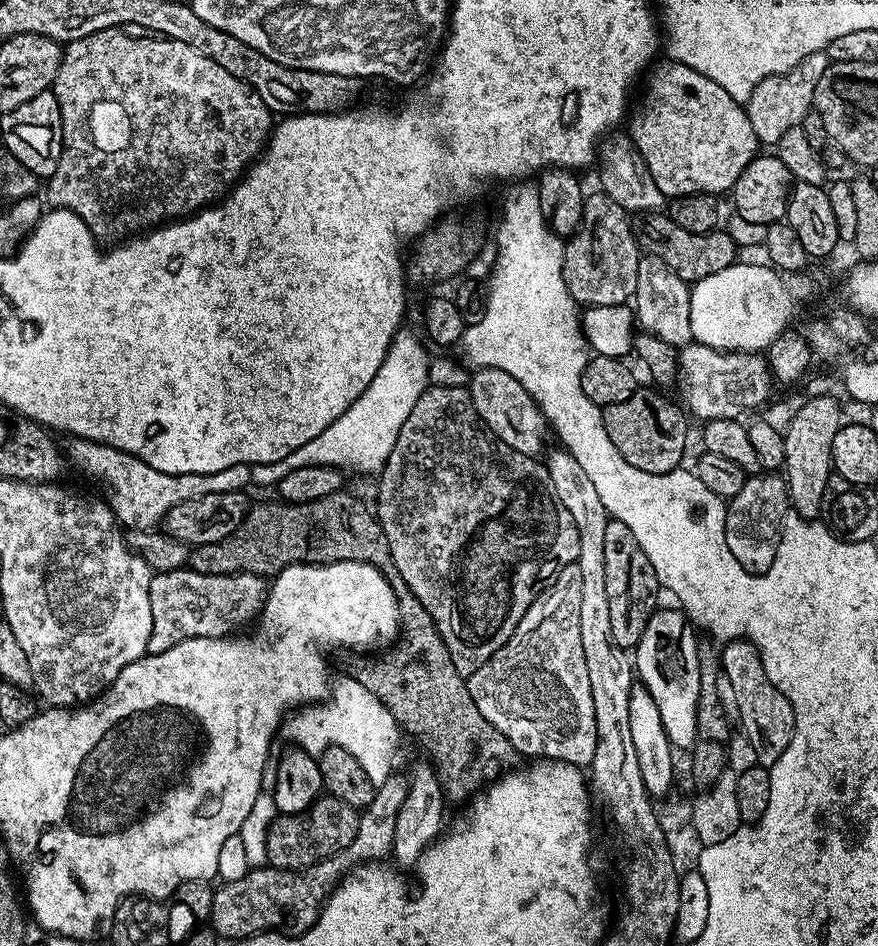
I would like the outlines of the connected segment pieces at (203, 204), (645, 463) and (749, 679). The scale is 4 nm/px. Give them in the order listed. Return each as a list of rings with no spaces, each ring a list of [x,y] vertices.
[[[107,28],[101,32],[90,34],[81,40],[67,41],[66,47],[63,49],[60,57],[60,65],[58,66],[58,74],[54,78],[51,91],[58,98],[58,106],[62,110],[62,134],[64,135],[64,149],[62,150],[62,158],[58,162],[58,170],[54,170],[52,176],[47,177],[48,184],[48,200],[52,208],[68,208],[74,214],[78,214],[78,218],[82,218],[82,222],[86,222],[88,229],[92,231],[92,235],[97,241],[105,242],[104,240],[112,240],[108,242],[120,242],[125,238],[131,237],[133,234],[139,233],[141,230],[151,230],[157,226],[163,225],[165,222],[178,220],[186,216],[191,216],[200,211],[202,208],[207,208],[219,201],[225,195],[226,187],[232,186],[239,181],[244,175],[246,169],[259,157],[264,150],[264,145],[268,143],[268,137],[274,127],[273,113],[268,111],[268,108],[262,102],[262,98],[258,98],[258,94],[246,82],[242,82],[238,78],[234,78],[234,74],[230,74],[227,70],[222,70],[222,66],[218,66],[218,62],[210,62],[210,58],[206,58],[206,54],[202,54],[198,50],[194,50],[194,46],[186,46],[186,42],[178,42],[167,38],[153,38],[148,34],[136,34],[140,36],[127,36],[127,31],[118,28]]]
[[[637,390],[629,400],[609,404],[603,409],[606,434],[610,442],[618,446],[618,454],[622,454],[630,466],[646,470],[650,474],[666,474],[681,467],[683,460],[680,459],[688,444],[689,417],[685,409],[673,400],[667,400],[660,392]]]
[[[743,638],[730,640],[723,645],[720,655],[720,666],[723,679],[732,687],[732,700],[736,703],[736,712],[740,715],[740,724],[744,727],[744,736],[756,755],[755,763],[759,767],[771,769],[778,758],[782,758],[782,750],[790,746],[790,738],[794,734],[794,710],[792,704],[766,678],[766,670],[762,666],[762,658],[751,642]]]

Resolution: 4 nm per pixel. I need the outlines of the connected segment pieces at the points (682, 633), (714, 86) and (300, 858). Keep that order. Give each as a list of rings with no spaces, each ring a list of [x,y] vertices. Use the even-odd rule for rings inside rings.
[[[661,607],[653,612],[652,617],[646,622],[646,630],[642,630],[642,638],[634,649],[634,672],[639,683],[644,684],[646,690],[650,690],[654,706],[658,706],[658,714],[662,714],[662,726],[673,749],[688,750],[696,740],[699,690],[699,660],[696,649],[698,636],[683,611],[679,607],[671,607]]]
[[[657,63],[647,73],[648,89],[644,92],[644,109],[637,114],[636,125],[630,129],[632,143],[642,154],[654,182],[658,182],[658,190],[662,190],[665,198],[695,192],[727,193],[761,147],[760,140],[754,134],[754,126],[750,126],[747,107],[730,98],[730,94],[726,94],[718,82],[710,82],[706,74],[698,74],[698,70],[685,64],[667,63]]]
[[[339,802],[331,805],[332,813],[328,816],[328,824],[316,820],[311,824],[307,815],[285,816],[277,815],[272,821],[272,826],[266,838],[266,850],[268,851],[267,863],[273,868],[287,868],[289,870],[303,870],[319,864],[321,860],[329,859],[348,848],[350,842],[360,829],[360,812],[349,808]]]

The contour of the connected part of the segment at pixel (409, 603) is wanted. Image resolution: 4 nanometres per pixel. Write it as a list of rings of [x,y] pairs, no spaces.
[[[348,490],[331,492],[318,502],[306,502],[305,504],[260,504],[249,507],[248,514],[242,526],[234,530],[222,542],[202,544],[193,547],[190,552],[190,567],[198,574],[238,574],[249,572],[261,578],[275,577],[291,564],[333,564],[334,562],[362,562],[374,566],[387,578],[396,595],[396,601],[400,607],[400,631],[395,641],[393,652],[385,651],[381,660],[372,660],[369,664],[361,666],[354,672],[355,679],[366,686],[376,697],[384,703],[386,710],[394,714],[397,724],[405,733],[417,732],[426,743],[432,747],[431,759],[443,788],[443,795],[449,801],[463,805],[471,801],[477,792],[497,779],[505,770],[511,769],[518,759],[518,753],[512,743],[486,718],[482,718],[482,710],[474,706],[474,698],[470,698],[468,681],[466,677],[454,666],[454,658],[450,658],[450,650],[446,642],[442,642],[442,634],[438,634],[438,626],[434,626],[434,618],[418,602],[418,598],[406,586],[406,578],[398,574],[398,566],[394,566],[394,558],[390,554],[390,546],[386,534],[382,530],[380,521],[377,520],[375,511],[368,508],[356,496],[351,496]]]

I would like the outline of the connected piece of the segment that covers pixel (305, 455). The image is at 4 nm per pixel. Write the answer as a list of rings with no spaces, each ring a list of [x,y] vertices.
[[[407,330],[397,332],[382,366],[378,368],[378,374],[374,374],[374,382],[370,382],[370,386],[362,390],[355,405],[349,408],[348,415],[341,417],[337,423],[326,426],[326,430],[322,430],[318,438],[306,442],[306,446],[282,458],[282,462],[255,465],[252,468],[252,484],[275,486],[280,477],[290,470],[311,464],[324,464],[327,468],[347,470],[349,473],[360,472],[363,468],[379,469],[390,450],[394,450],[394,442],[398,442],[398,430],[402,430],[402,422],[410,418],[410,410],[414,410],[414,402],[418,402],[425,388],[429,385],[462,388],[470,379],[469,369],[459,359],[456,361],[448,356],[436,356],[428,364],[425,341],[421,340]]]

